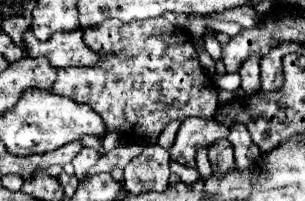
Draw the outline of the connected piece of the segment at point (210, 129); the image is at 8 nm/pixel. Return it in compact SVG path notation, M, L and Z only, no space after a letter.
M188 118L180 124L180 132L176 134L174 146L170 150L170 156L174 160L184 160L188 166L196 166L194 154L198 146L208 146L216 142L218 138L228 136L228 126L220 124L218 120L200 120L200 118Z

